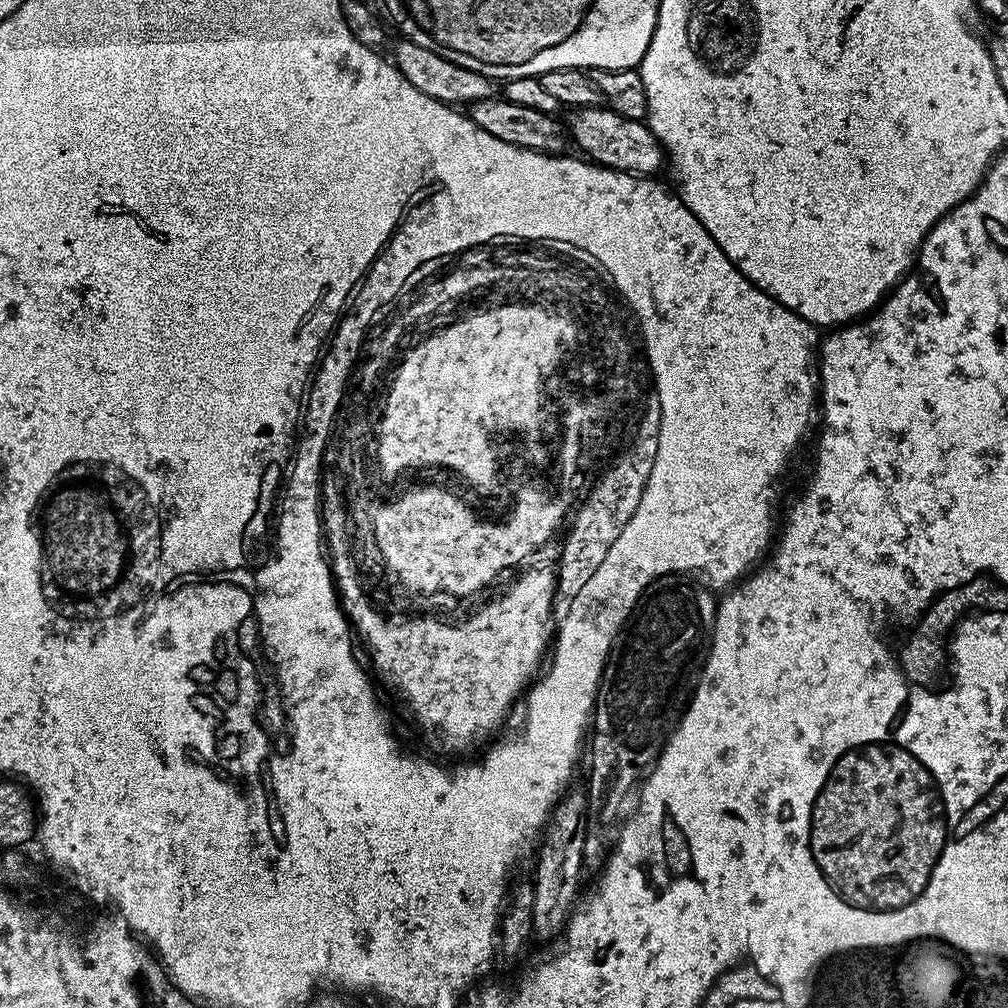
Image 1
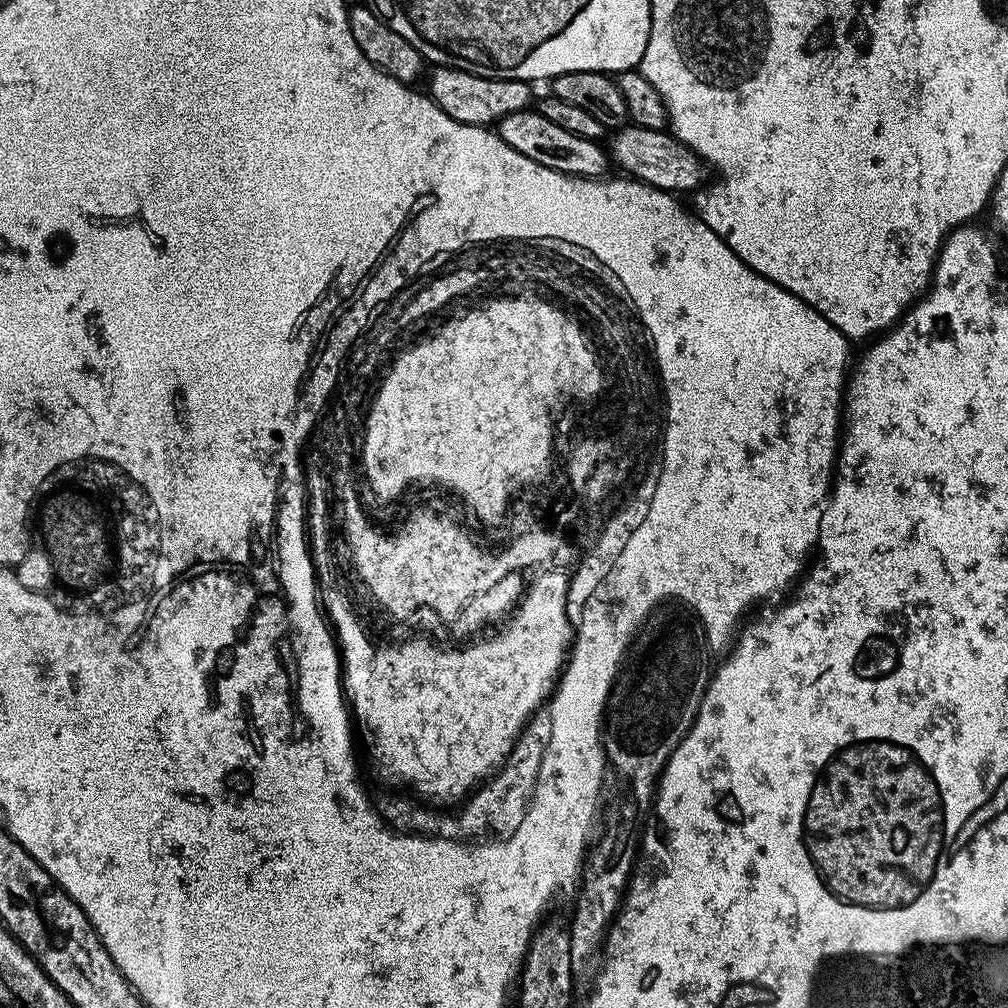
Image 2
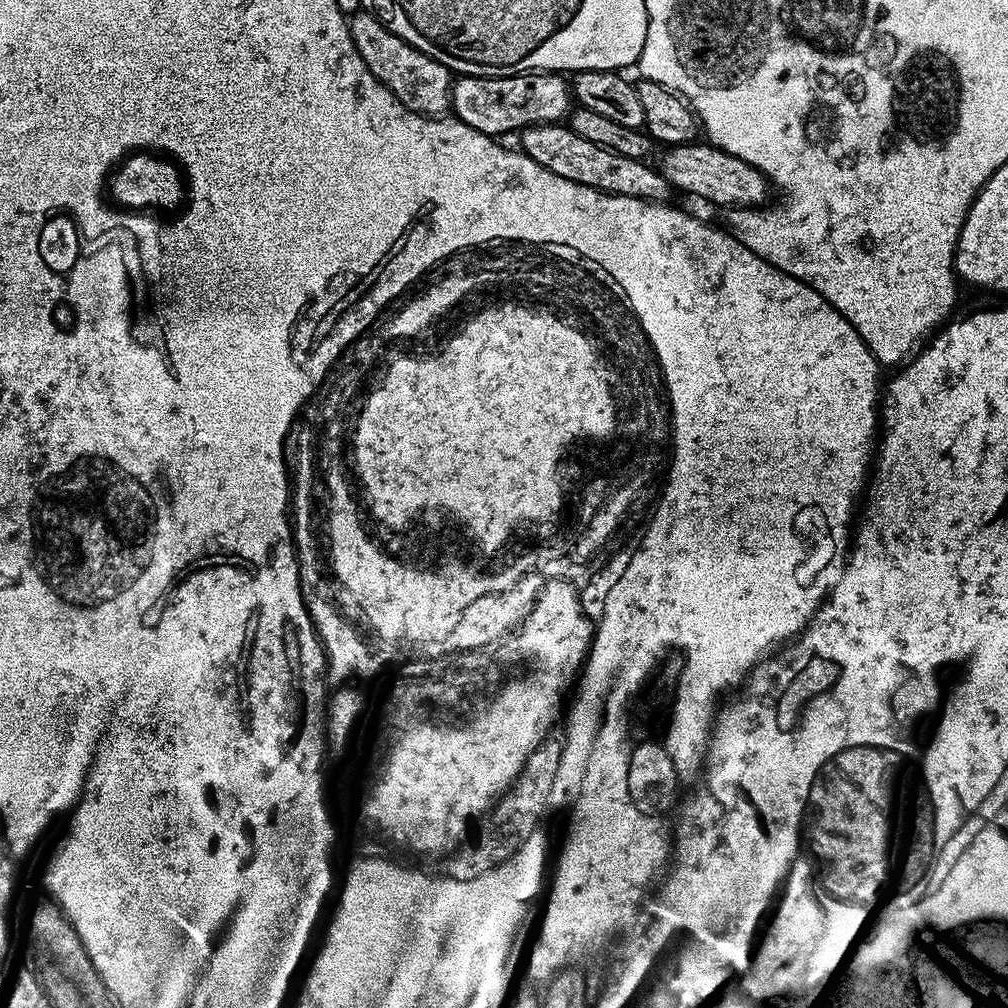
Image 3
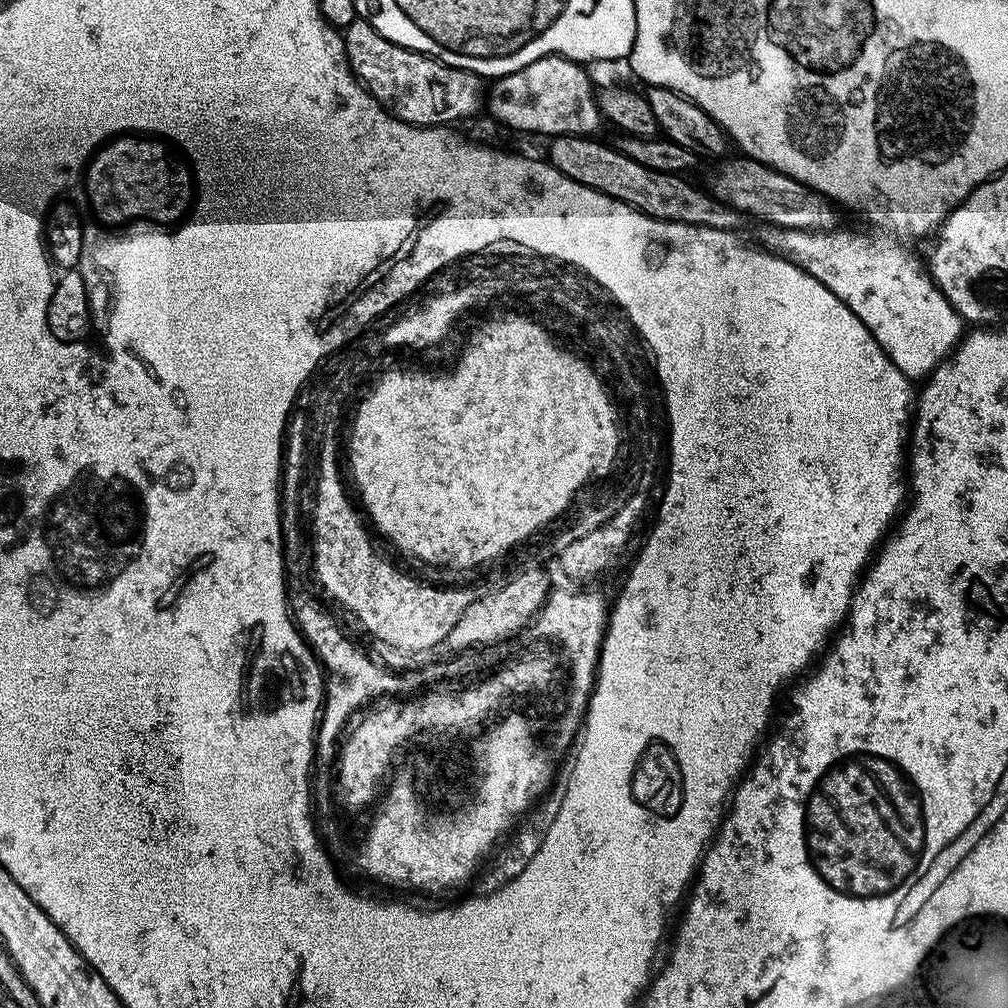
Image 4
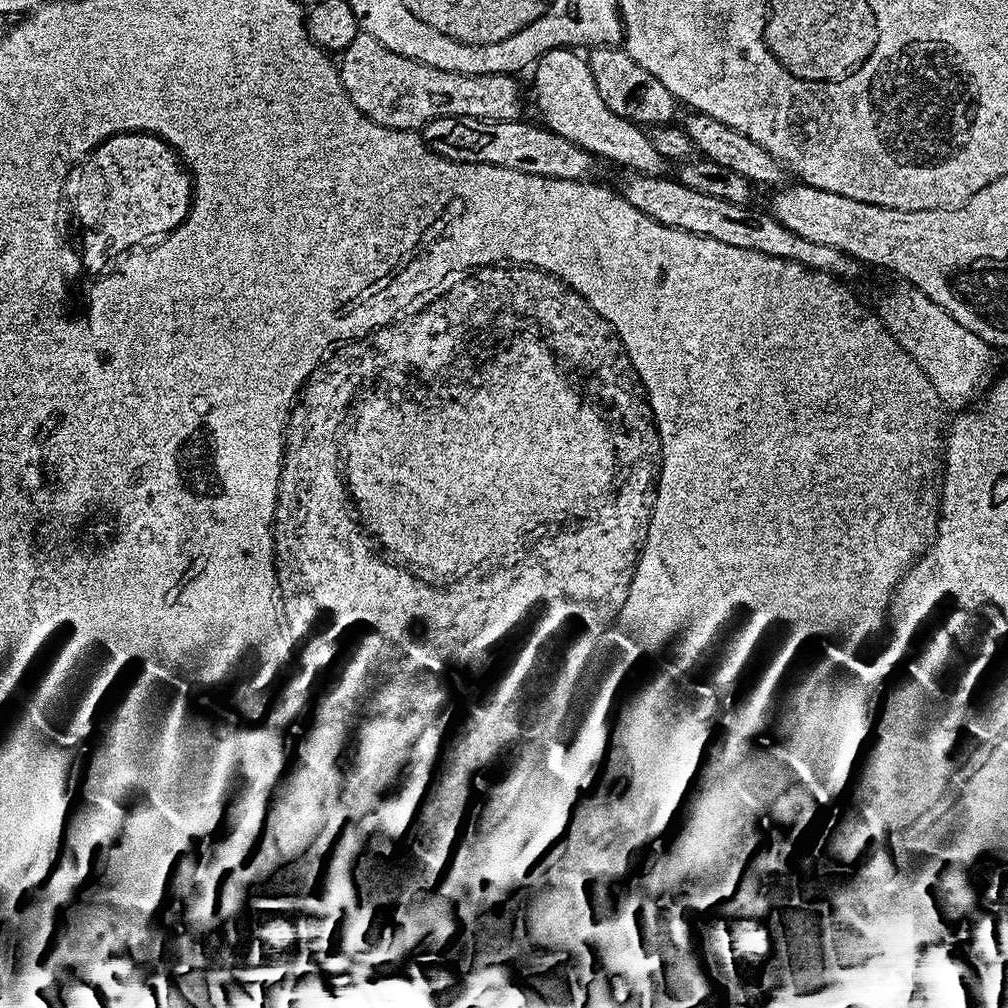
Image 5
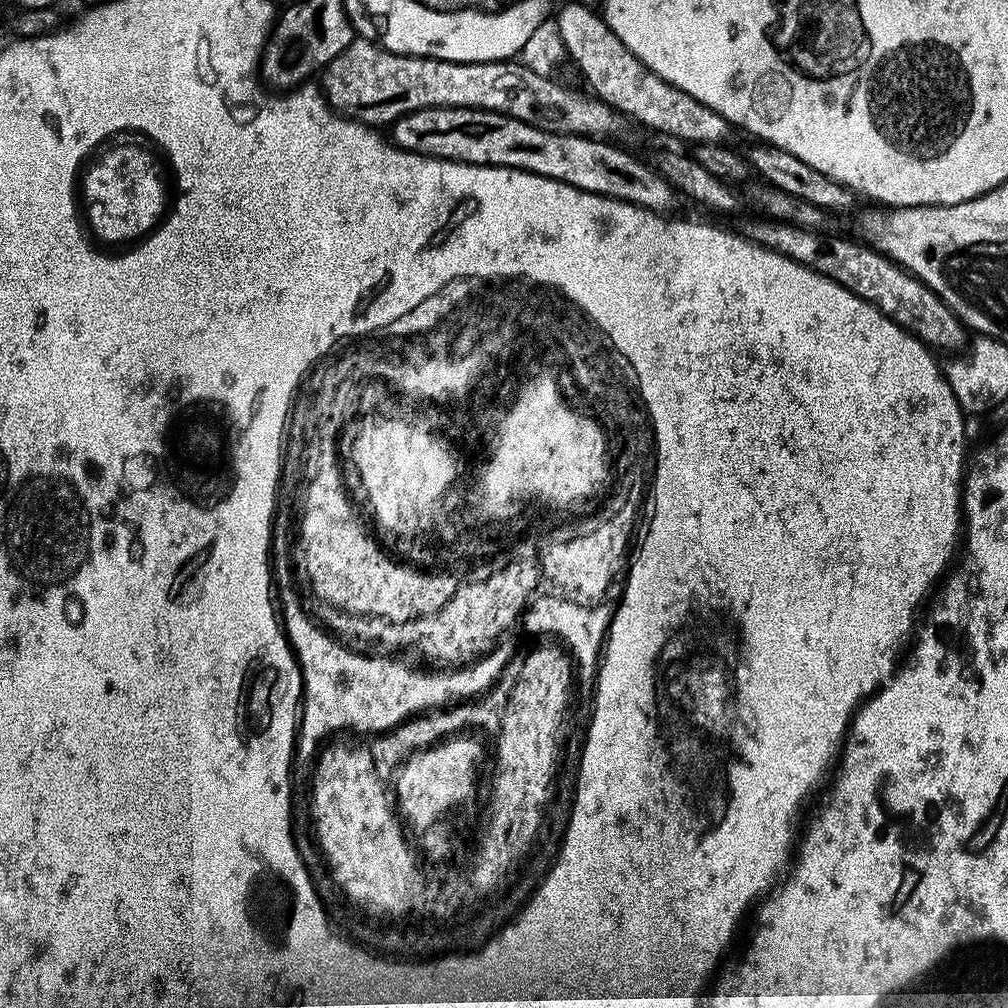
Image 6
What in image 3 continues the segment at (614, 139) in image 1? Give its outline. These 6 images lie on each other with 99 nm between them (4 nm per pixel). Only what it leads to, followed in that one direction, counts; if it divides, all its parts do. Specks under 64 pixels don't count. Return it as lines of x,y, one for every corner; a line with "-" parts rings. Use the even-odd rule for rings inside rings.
689,142
673,144
665,152
668,153
658,161
658,167
666,182
670,182
677,193
689,192
690,195
701,196
712,204
734,208
760,206
769,199
770,181
754,166
742,162
742,158
726,154
726,150
715,148
707,142

